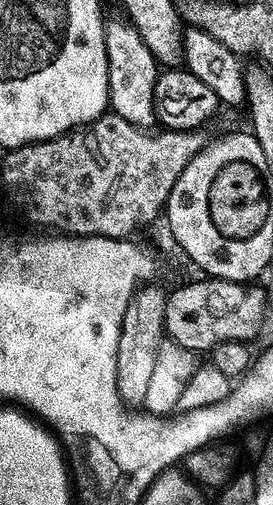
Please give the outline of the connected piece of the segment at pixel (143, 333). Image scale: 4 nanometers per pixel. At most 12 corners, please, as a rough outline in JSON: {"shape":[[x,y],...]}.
{"shape":[[141,287],[126,310],[118,390],[143,407],[166,336],[167,293]]}

